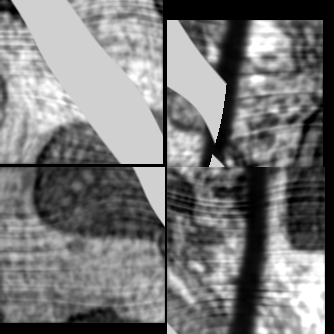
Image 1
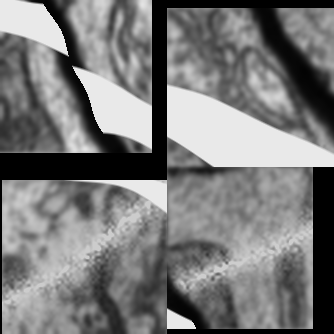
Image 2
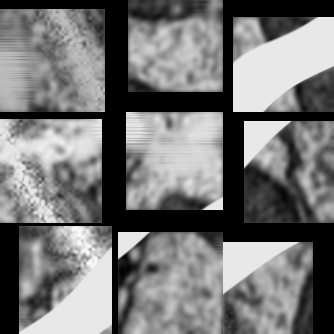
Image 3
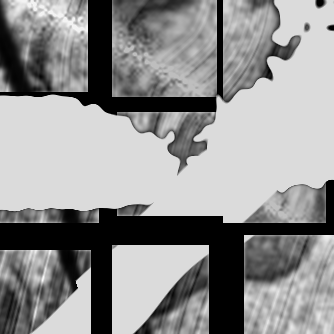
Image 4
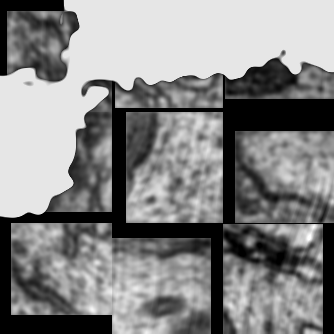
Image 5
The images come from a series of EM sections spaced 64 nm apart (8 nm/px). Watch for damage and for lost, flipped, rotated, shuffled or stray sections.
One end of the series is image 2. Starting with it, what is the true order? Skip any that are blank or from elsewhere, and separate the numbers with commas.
2, 1, 4, 3, 5

